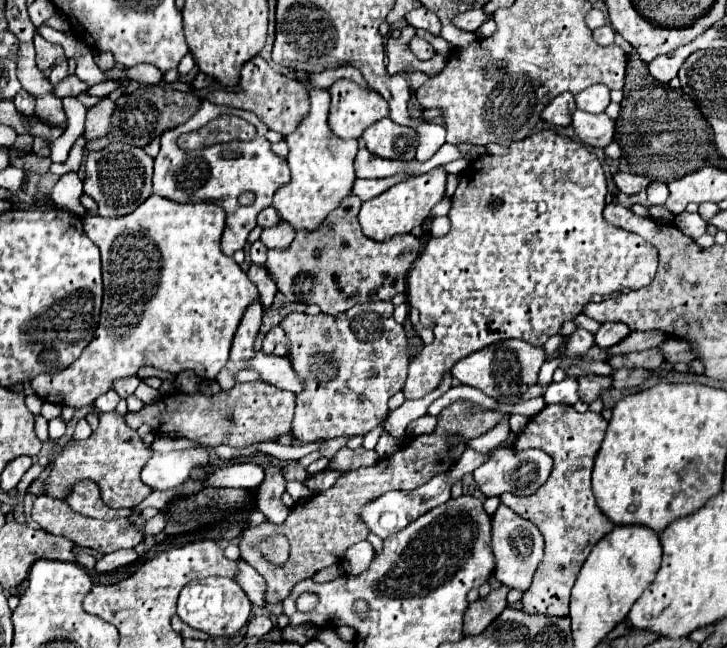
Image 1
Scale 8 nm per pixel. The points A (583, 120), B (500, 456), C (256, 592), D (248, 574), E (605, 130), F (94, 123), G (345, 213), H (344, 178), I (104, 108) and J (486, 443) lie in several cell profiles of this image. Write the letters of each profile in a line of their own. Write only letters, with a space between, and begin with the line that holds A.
A E
B
C D
F I
G
H
J

